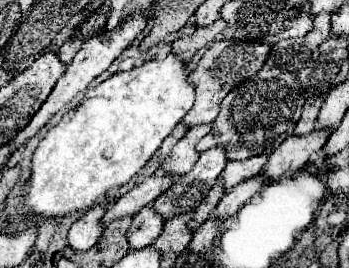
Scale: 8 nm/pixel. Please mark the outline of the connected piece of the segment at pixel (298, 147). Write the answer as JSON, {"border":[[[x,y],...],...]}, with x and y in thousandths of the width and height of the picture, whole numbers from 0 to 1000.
{"border":[[[903,481],[880,504],[840,504],[834,519],[811,526],[788,556],[788,571],[771,578],[771,601],[759,616],[759,653],[777,675],[794,675],[805,660],[834,660],[857,631],[868,631],[891,578],[926,556],[954,481]]]}

